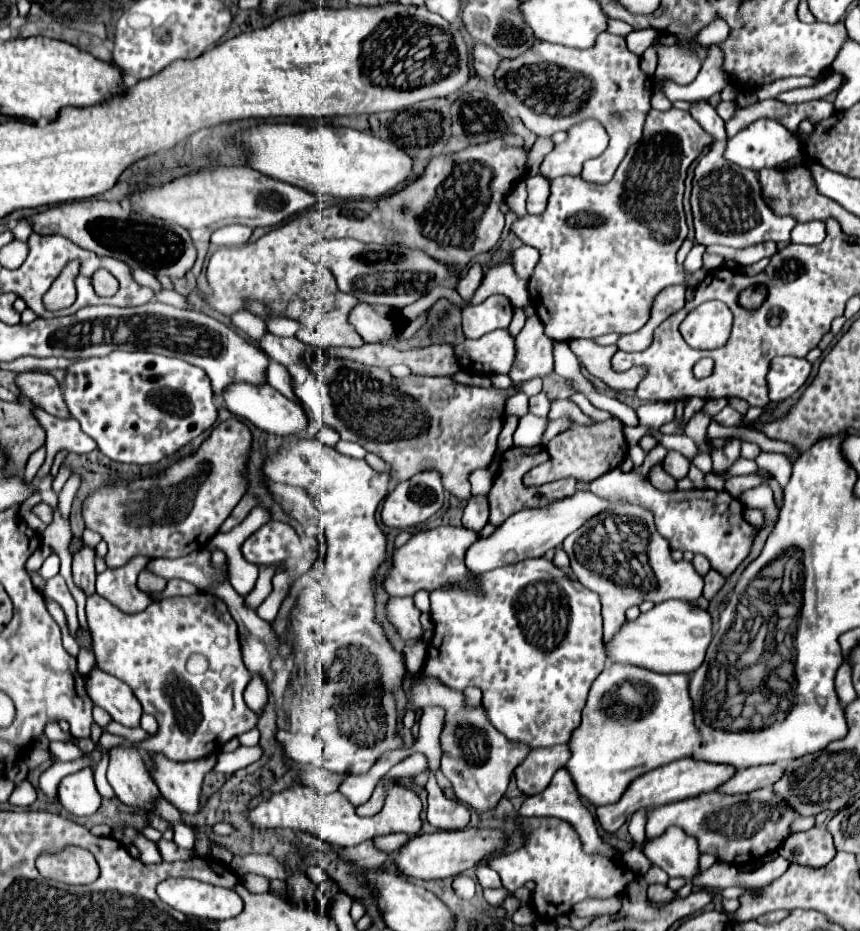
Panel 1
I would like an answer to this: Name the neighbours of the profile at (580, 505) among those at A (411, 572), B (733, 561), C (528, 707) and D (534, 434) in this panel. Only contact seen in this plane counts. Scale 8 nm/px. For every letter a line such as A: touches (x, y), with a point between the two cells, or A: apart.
A: touches (464, 555)
B: touches (601, 497)
C: touches (506, 565)
D: apart

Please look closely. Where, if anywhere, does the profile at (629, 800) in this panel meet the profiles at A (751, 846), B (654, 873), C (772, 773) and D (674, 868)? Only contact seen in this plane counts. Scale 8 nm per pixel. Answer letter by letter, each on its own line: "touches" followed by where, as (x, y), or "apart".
A: touches (681, 799)
B: apart
C: touches (726, 780)
D: apart

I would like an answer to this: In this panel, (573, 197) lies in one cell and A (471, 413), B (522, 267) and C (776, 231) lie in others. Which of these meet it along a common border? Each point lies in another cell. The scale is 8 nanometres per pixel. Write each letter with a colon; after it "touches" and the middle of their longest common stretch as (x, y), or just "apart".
A: touches (543, 328)
B: touches (538, 257)
C: touches (703, 129)

